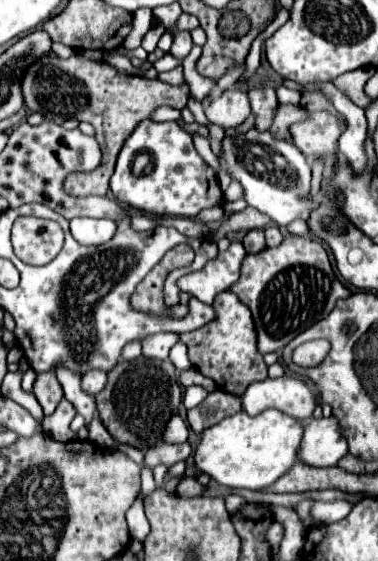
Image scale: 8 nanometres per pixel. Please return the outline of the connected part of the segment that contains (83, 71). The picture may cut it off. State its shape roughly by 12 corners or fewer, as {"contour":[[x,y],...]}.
{"contour":[[50,52],[24,70],[30,112],[94,126],[100,168],[68,174],[74,196],[106,196],[116,156],[188,84],[122,74]]}

